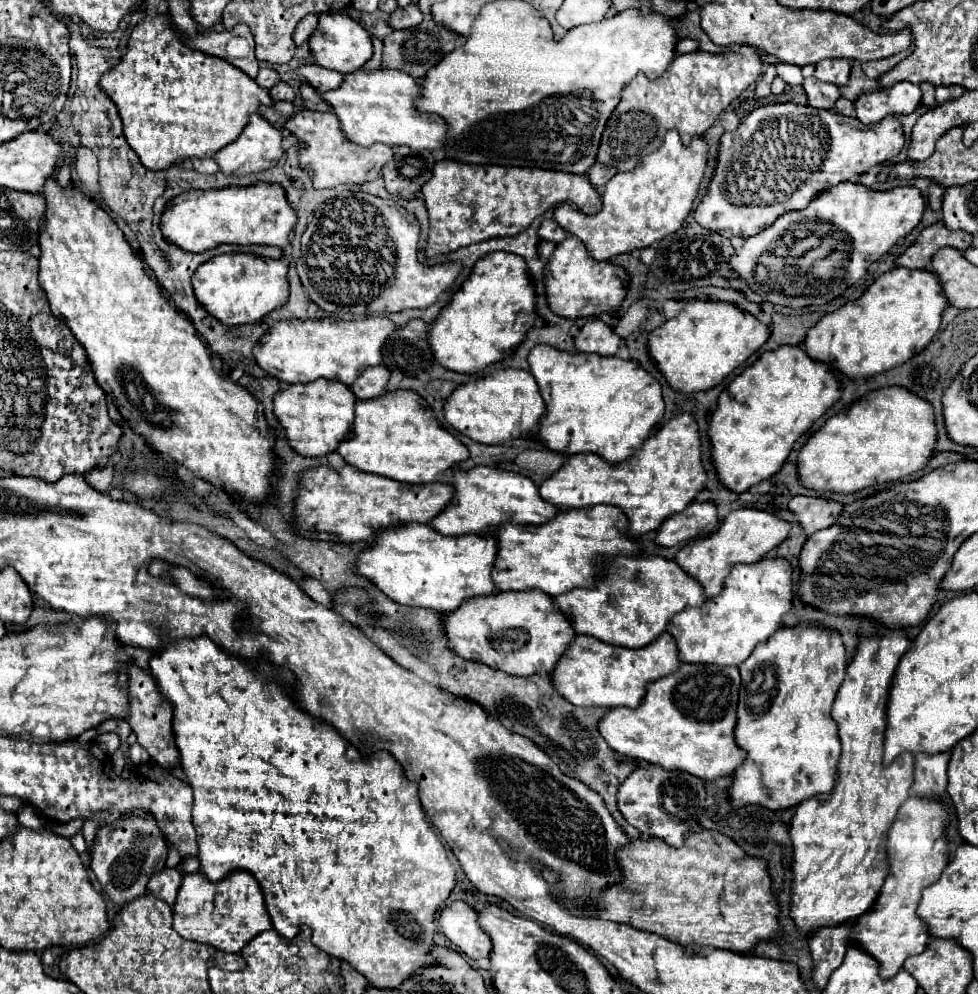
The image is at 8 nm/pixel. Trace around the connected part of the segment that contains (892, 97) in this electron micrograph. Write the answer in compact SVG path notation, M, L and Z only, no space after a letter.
M898 82L890 88L880 88L874 92L864 92L854 102L856 116L864 124L880 122L884 116L910 114L920 104L922 92L912 82Z

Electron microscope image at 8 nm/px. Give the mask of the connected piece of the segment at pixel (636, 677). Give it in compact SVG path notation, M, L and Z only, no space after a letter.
M578 634L568 646L566 654L560 658L552 672L552 682L556 690L576 706L602 706L602 708L636 708L646 696L648 684L670 676L680 670L678 646L672 634L662 634L656 642L632 650L622 646L612 646L600 642L598 638L588 638Z

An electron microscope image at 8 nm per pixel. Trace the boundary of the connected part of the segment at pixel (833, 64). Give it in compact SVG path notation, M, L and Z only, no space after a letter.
M824 60L816 64L814 76L822 82L844 86L850 76L850 62L848 60Z

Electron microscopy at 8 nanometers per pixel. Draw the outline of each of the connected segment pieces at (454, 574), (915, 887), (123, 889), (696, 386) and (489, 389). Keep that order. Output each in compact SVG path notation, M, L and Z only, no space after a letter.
M408 522L404 526L396 526L390 530L384 530L376 536L370 550L362 552L356 570L370 578L378 590L382 590L388 598L392 598L398 604L406 606L418 606L418 608L430 608L440 614L450 614L458 606L462 606L468 598L476 596L488 596L496 594L496 586L492 582L492 570L498 554L498 540L494 536L442 536L436 532L430 524L420 526L420 522Z
M910 796L900 806L896 822L888 830L888 880L884 882L872 910L856 920L850 936L852 942L862 946L880 962L880 976L884 978L892 978L908 956L920 954L928 946L928 926L916 914L916 908L922 898L922 890L934 884L948 864L948 822L950 802L946 798Z
M138 810L132 814L124 814L122 822L116 826L100 826L96 838L92 842L92 862L90 868L98 876L106 896L124 906L134 898L146 894L146 884L154 872L160 872L166 864L168 846L164 834L156 826L156 818L146 810Z
M692 300L678 316L648 336L648 350L668 384L690 394L718 386L770 338L770 332L770 326L730 302Z
M498 370L486 378L458 386L444 404L450 426L480 444L506 444L538 430L540 418L546 414L544 400L530 372Z

